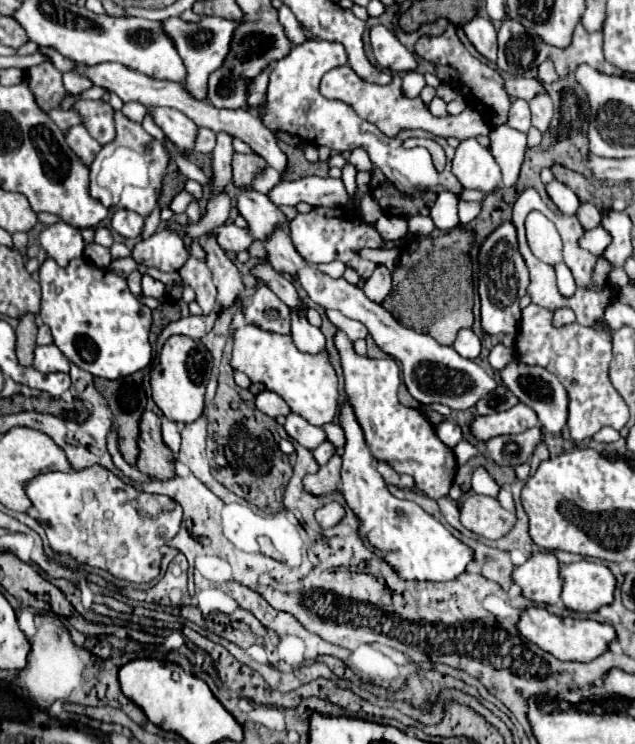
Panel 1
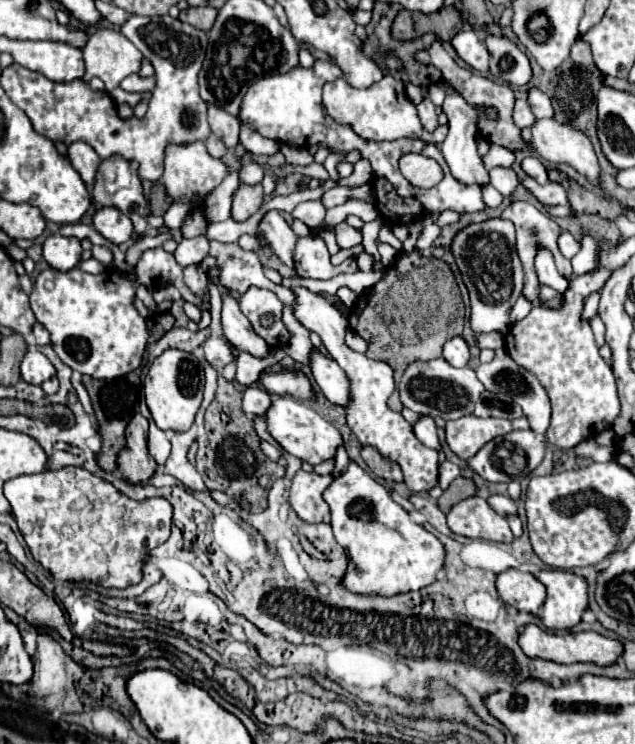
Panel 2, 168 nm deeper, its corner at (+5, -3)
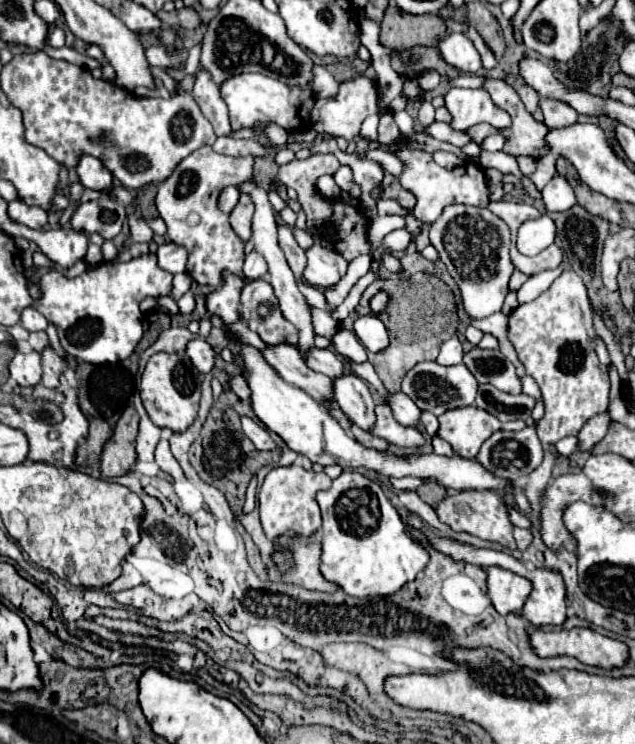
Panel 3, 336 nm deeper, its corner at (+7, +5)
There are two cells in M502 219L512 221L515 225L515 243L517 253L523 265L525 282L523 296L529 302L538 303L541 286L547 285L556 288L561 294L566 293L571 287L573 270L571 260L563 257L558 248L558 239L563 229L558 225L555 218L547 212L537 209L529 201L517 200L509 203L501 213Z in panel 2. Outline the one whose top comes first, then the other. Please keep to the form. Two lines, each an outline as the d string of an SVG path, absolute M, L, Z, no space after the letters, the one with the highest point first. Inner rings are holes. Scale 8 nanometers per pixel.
M517 200L513 201L513 203L509 203L508 206L505 207L504 211L502 211L501 218L507 219L507 221L512 221L515 225L516 249L523 265L525 275L523 296L527 299L527 301L538 303L541 292L540 280L535 270L537 244L546 246L547 249L550 249L550 252L553 253L556 268L558 269L560 275L573 277L571 260L563 257L562 252L558 248L558 239L560 238L563 229L561 229L561 226L558 225L555 218L549 216L547 212L542 212L540 209L537 209L537 207L534 206L534 204L529 203L529 201L523 200Z
M537 244L535 256L535 270L541 286L547 285L556 288L561 294L571 287L571 277L560 275L554 261L553 253L542 244Z

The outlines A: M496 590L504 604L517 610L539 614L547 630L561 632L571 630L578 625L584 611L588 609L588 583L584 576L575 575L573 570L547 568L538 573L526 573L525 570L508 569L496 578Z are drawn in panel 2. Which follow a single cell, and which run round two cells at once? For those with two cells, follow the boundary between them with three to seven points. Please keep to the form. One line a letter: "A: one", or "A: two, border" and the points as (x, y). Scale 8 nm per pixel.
A: two, border (535, 574), (544, 585), (546, 591), (545, 600), (538, 610), (539, 613)

